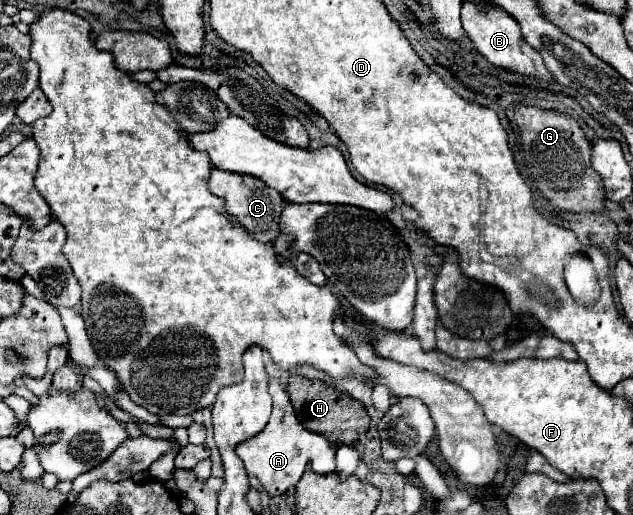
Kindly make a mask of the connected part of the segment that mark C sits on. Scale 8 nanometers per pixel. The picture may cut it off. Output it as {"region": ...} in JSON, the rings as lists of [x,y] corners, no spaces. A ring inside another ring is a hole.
{"region":[[[212,169],[208,183],[210,183],[210,189],[214,191],[216,197],[226,199],[224,201],[226,213],[232,215],[254,239],[258,239],[260,243],[274,243],[276,241],[276,237],[280,233],[280,213],[286,207],[284,199],[280,199],[280,195],[276,191],[272,191],[270,187],[264,187],[264,183],[260,183],[258,179],[230,175],[228,171],[216,171],[216,169]]]}

